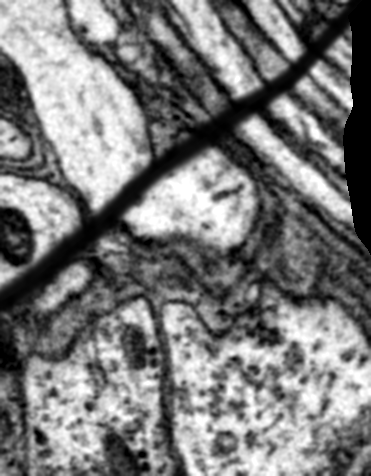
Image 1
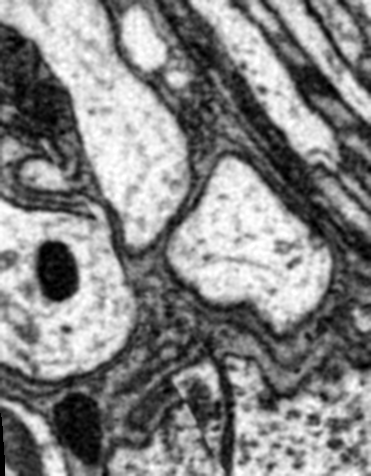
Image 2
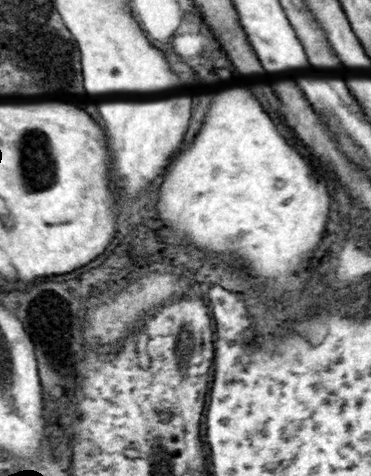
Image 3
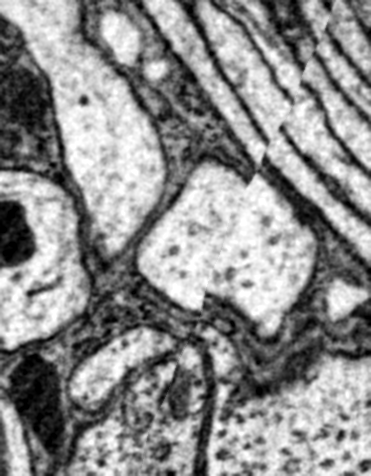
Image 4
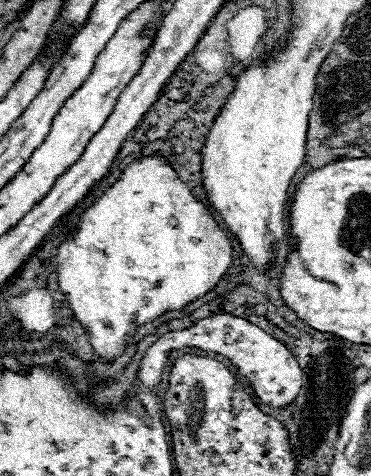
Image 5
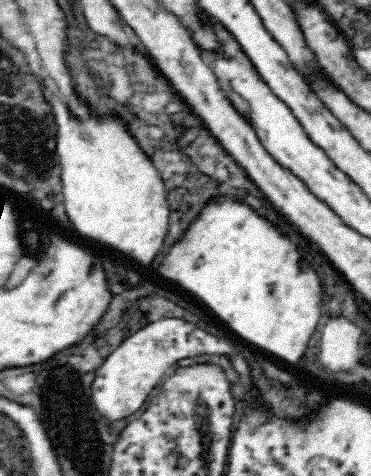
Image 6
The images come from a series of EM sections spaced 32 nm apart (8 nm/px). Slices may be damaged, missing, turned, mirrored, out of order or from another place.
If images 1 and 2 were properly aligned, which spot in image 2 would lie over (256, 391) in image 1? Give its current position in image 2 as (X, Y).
(314, 441)

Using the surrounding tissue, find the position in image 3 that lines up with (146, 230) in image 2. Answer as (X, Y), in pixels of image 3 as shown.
(144, 161)

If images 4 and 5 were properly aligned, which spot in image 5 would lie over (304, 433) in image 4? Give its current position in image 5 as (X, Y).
(70, 443)

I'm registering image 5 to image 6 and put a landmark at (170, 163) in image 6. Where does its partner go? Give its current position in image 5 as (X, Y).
(199, 124)

